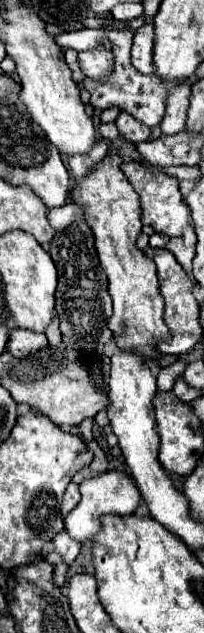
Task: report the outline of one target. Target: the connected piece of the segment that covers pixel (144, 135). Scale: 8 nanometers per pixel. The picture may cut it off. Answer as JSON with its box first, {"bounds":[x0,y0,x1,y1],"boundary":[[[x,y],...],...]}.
{"bounds":[116,112,150,142],"boundary":[[[120,112],[120,116],[116,118],[116,126],[118,126],[118,132],[132,140],[132,142],[144,142],[150,138],[150,128],[148,126],[142,126],[134,116],[126,114],[126,112]]]}

